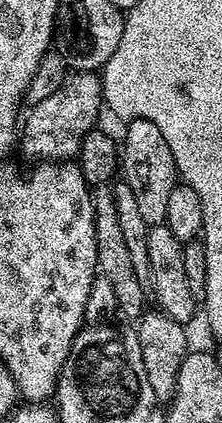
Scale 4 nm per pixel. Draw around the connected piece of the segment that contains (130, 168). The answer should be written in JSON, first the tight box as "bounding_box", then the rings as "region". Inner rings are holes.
{"bounding_box":[118,119,178,225],"region":[[[129,119],[125,127],[128,128],[124,131],[124,143],[122,139],[118,151],[123,182],[130,185],[143,219],[150,225],[163,224],[170,189],[174,189],[178,182],[174,153],[170,153],[170,145],[166,145],[166,137],[162,137],[154,121]]]}

